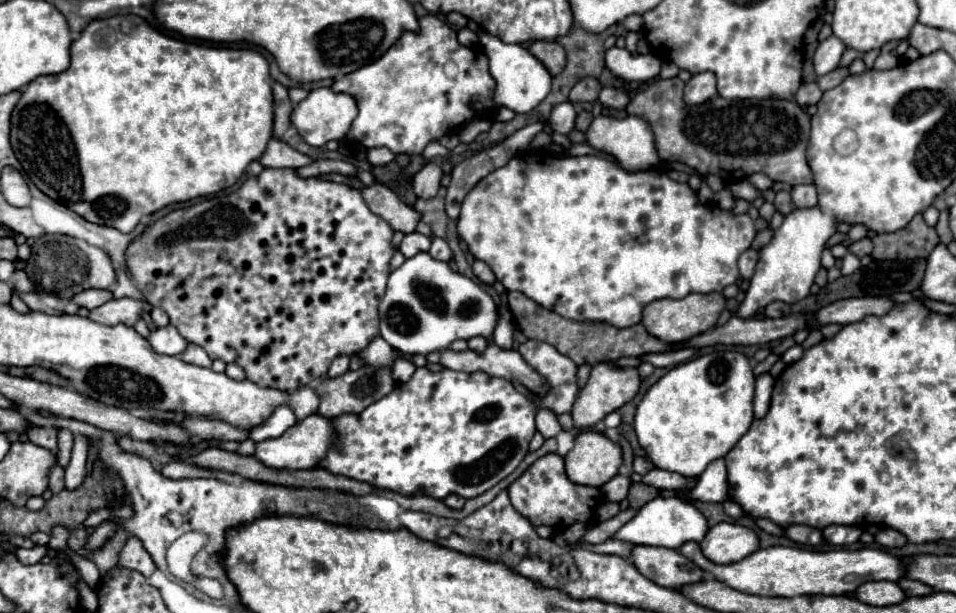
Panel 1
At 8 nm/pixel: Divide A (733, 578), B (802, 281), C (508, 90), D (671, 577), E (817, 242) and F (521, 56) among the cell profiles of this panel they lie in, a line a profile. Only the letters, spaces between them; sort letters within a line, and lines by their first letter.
A
B E
C F
D

